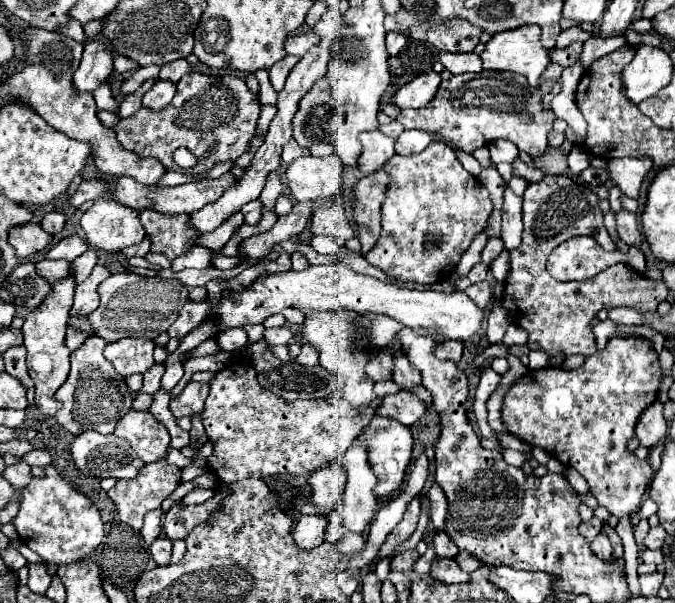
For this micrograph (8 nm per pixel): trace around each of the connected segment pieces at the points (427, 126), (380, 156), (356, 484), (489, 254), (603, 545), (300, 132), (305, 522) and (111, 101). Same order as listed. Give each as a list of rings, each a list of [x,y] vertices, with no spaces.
[[[548,64],[538,88],[526,86],[520,74],[508,72],[482,70],[480,74],[452,76],[450,80],[442,80],[432,102],[422,108],[400,110],[396,122],[400,122],[406,130],[420,128],[426,132],[440,132],[446,140],[452,140],[464,152],[474,152],[492,140],[504,138],[514,142],[518,150],[538,158],[548,148],[546,136],[552,130],[552,122],[556,118],[548,104],[560,92],[560,74],[562,66]]]
[[[370,130],[362,132],[360,140],[364,142],[364,154],[360,154],[360,172],[362,174],[372,174],[396,154],[394,152],[394,138],[384,136],[380,130]]]
[[[356,438],[342,460],[348,472],[348,486],[342,496],[342,520],[348,530],[364,532],[378,508],[378,496],[374,494],[378,478],[368,464],[366,440]]]
[[[488,238],[488,244],[486,248],[482,250],[482,264],[490,266],[490,262],[504,250],[504,242],[502,238]]]
[[[598,534],[598,536],[590,542],[590,548],[592,548],[592,552],[594,552],[598,558],[602,558],[602,560],[610,560],[610,558],[612,558],[612,544],[610,544],[610,540],[608,540],[604,534]]]
[[[322,76],[300,100],[300,108],[292,120],[294,140],[304,148],[318,142],[332,142],[332,116],[334,102],[330,94],[330,78]]]
[[[302,516],[298,520],[292,536],[300,548],[310,550],[310,548],[320,546],[320,542],[324,542],[326,526],[328,526],[326,516]]]
[[[108,83],[101,84],[92,92],[92,96],[99,110],[107,110],[110,112],[116,112],[118,110],[119,104],[113,97]]]

